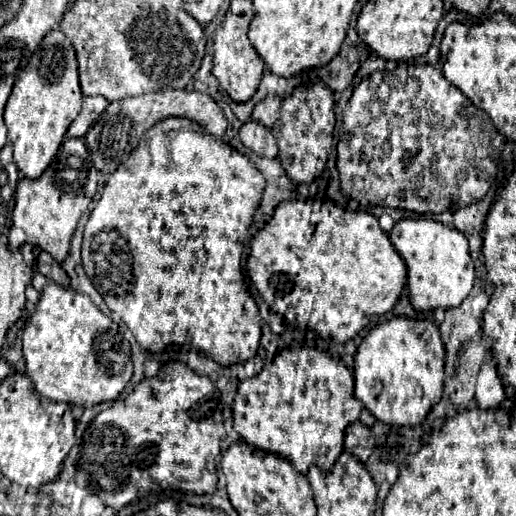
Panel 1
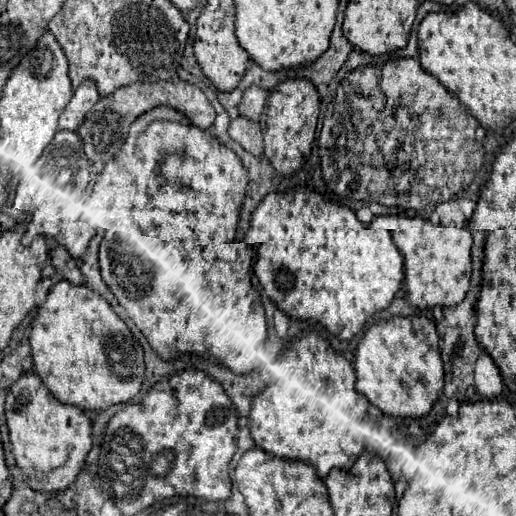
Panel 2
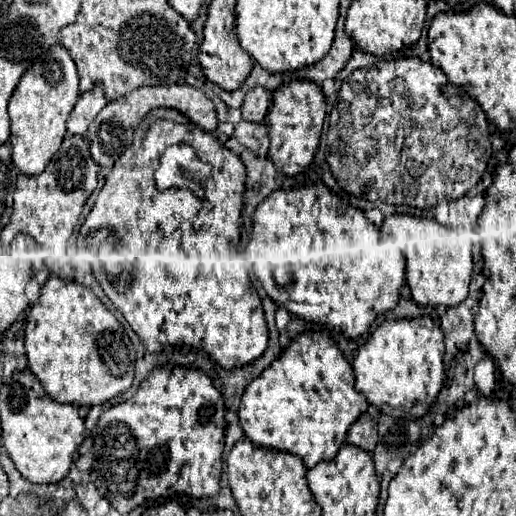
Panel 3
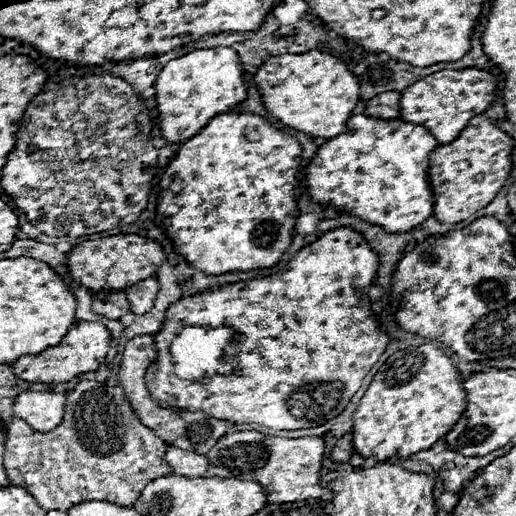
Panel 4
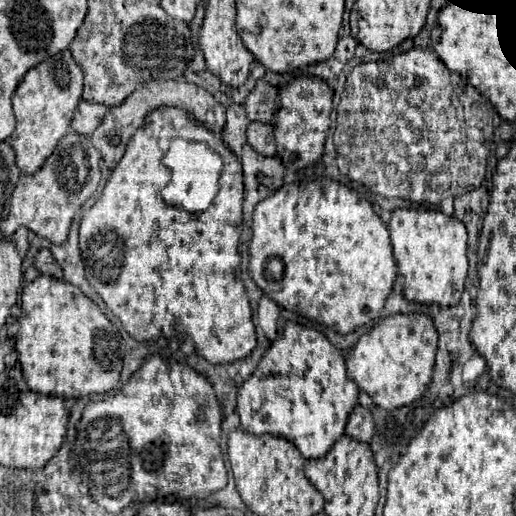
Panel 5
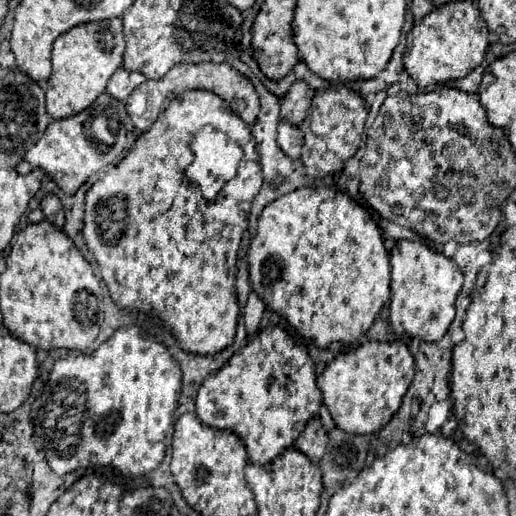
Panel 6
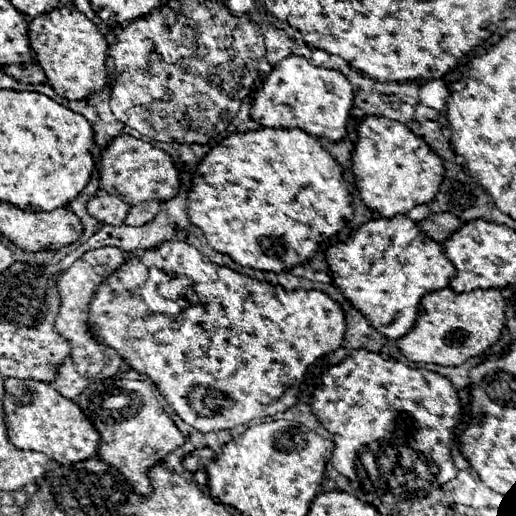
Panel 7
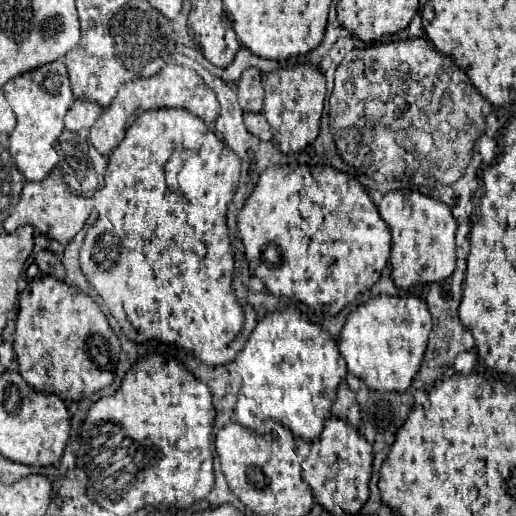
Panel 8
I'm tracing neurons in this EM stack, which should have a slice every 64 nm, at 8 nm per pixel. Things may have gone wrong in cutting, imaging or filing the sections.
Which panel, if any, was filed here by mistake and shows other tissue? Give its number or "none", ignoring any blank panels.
none

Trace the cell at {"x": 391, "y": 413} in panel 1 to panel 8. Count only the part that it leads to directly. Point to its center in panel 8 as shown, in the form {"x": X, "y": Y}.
{"x": 384, "y": 340}

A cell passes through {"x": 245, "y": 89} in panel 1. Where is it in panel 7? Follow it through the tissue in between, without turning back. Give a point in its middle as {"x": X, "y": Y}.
{"x": 35, "y": 231}

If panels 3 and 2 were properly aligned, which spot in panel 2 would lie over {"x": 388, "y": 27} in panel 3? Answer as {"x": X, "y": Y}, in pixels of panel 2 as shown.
{"x": 380, "y": 26}

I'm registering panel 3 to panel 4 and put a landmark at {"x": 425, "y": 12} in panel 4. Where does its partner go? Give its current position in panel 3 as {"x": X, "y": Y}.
{"x": 440, "y": 503}

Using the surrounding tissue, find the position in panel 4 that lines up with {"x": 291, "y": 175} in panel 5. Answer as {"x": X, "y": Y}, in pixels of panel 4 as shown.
{"x": 165, "y": 255}

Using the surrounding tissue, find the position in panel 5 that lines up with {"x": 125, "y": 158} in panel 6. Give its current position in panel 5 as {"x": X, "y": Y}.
{"x": 103, "y": 193}

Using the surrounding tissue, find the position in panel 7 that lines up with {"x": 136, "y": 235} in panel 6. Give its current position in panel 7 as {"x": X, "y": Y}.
{"x": 232, "y": 378}

